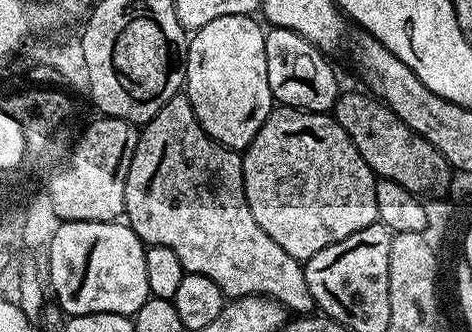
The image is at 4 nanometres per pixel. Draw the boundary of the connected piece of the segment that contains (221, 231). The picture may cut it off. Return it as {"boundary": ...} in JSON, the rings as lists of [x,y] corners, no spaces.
{"boundary":[[[184,92],[177,93],[140,130],[135,155],[127,171],[124,220],[146,246],[162,245],[175,251],[185,273],[211,279],[226,298],[274,297],[290,314],[308,314],[314,303],[302,262],[287,255],[287,251],[255,223],[249,195],[243,187],[241,159],[240,152],[213,140],[205,132],[188,97]]]}

